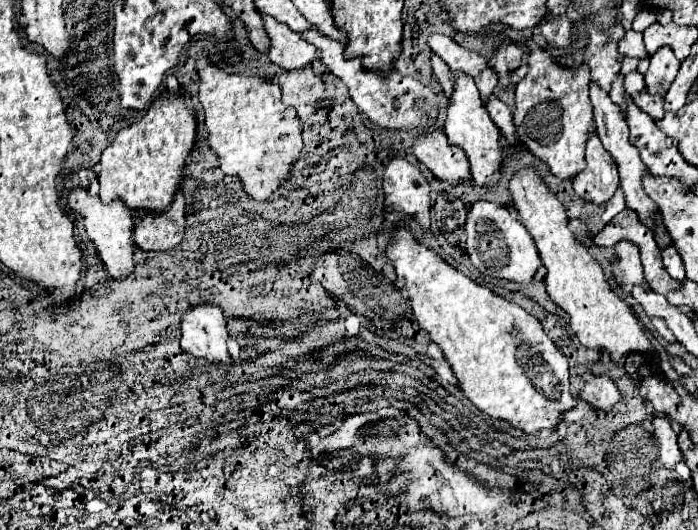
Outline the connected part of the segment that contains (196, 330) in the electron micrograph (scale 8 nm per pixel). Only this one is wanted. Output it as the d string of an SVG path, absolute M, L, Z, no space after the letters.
M200 301L182 313L180 319L180 345L192 357L204 357L206 361L230 363L228 355L228 331L224 311L210 303Z

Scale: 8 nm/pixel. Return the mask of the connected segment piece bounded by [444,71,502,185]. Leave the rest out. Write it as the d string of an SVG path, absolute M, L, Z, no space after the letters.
M450 71L450 75L454 81L454 91L448 97L446 121L444 121L444 131L446 131L448 143L464 149L464 153L470 161L472 179L478 185L492 185L498 181L498 169L502 163L502 147L498 143L498 127L492 123L486 107L482 105L482 99L480 99L474 79L468 79L468 75L452 73L452 71Z

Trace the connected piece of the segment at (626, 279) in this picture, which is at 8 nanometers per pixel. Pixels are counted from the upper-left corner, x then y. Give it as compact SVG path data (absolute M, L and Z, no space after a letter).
M622 241L622 243L616 243L614 249L616 249L616 255L620 257L620 263L614 265L612 275L624 287L624 291L630 293L632 285L646 283L646 279L642 275L642 263L638 257L638 247L634 243Z

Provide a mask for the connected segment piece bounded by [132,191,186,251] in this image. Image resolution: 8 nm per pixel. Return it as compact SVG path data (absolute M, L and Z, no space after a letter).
M180 191L176 193L176 199L172 201L172 207L168 211L162 211L160 215L148 215L140 217L136 211L132 211L136 227L134 227L134 241L144 251L164 251L174 247L182 241L184 231L184 197Z

